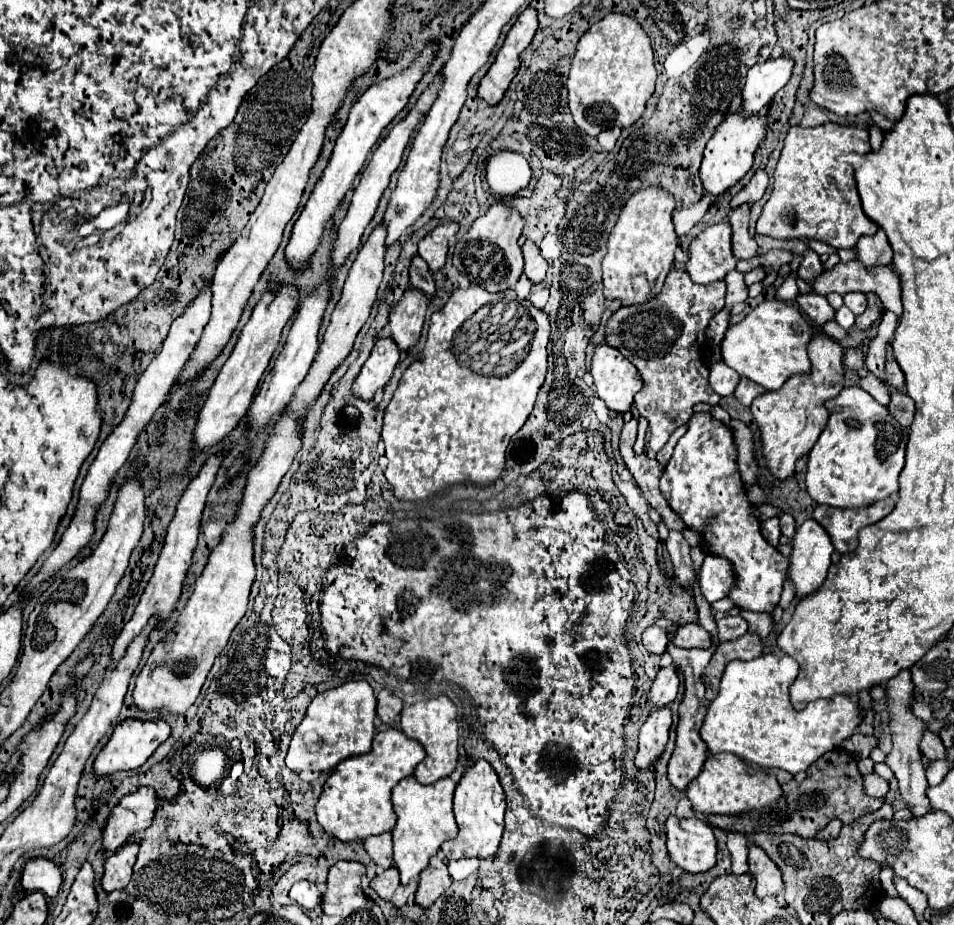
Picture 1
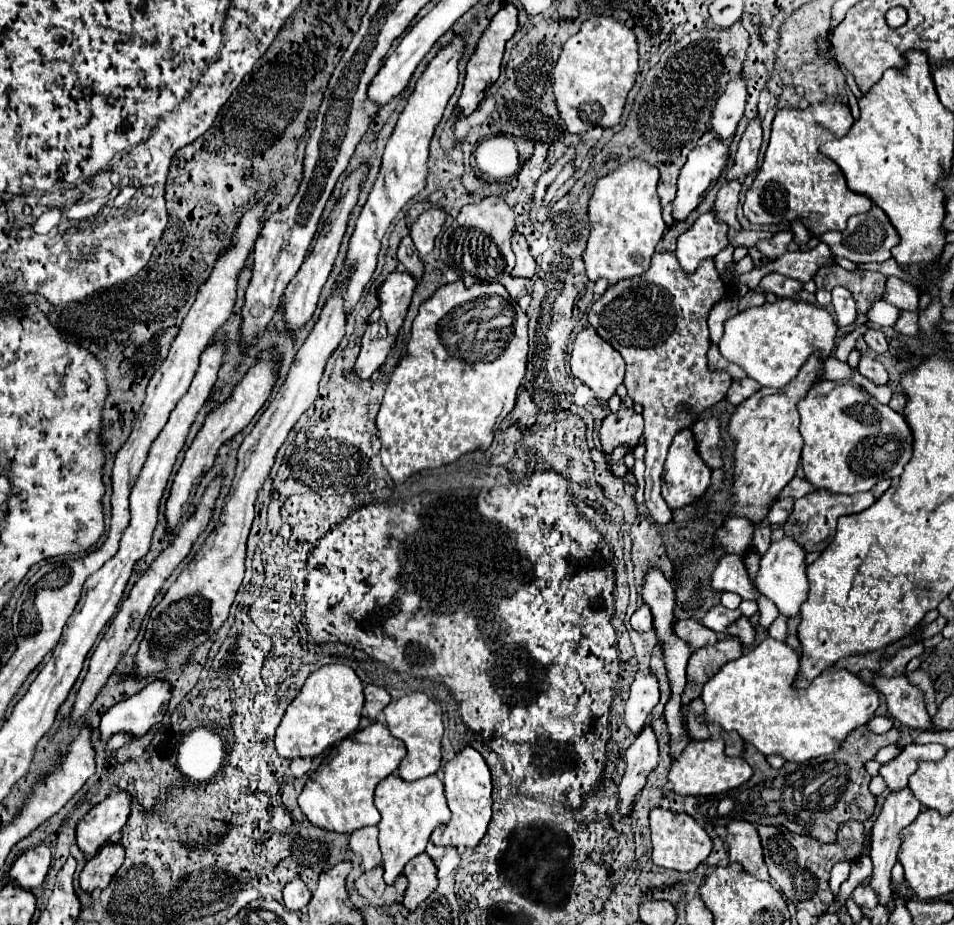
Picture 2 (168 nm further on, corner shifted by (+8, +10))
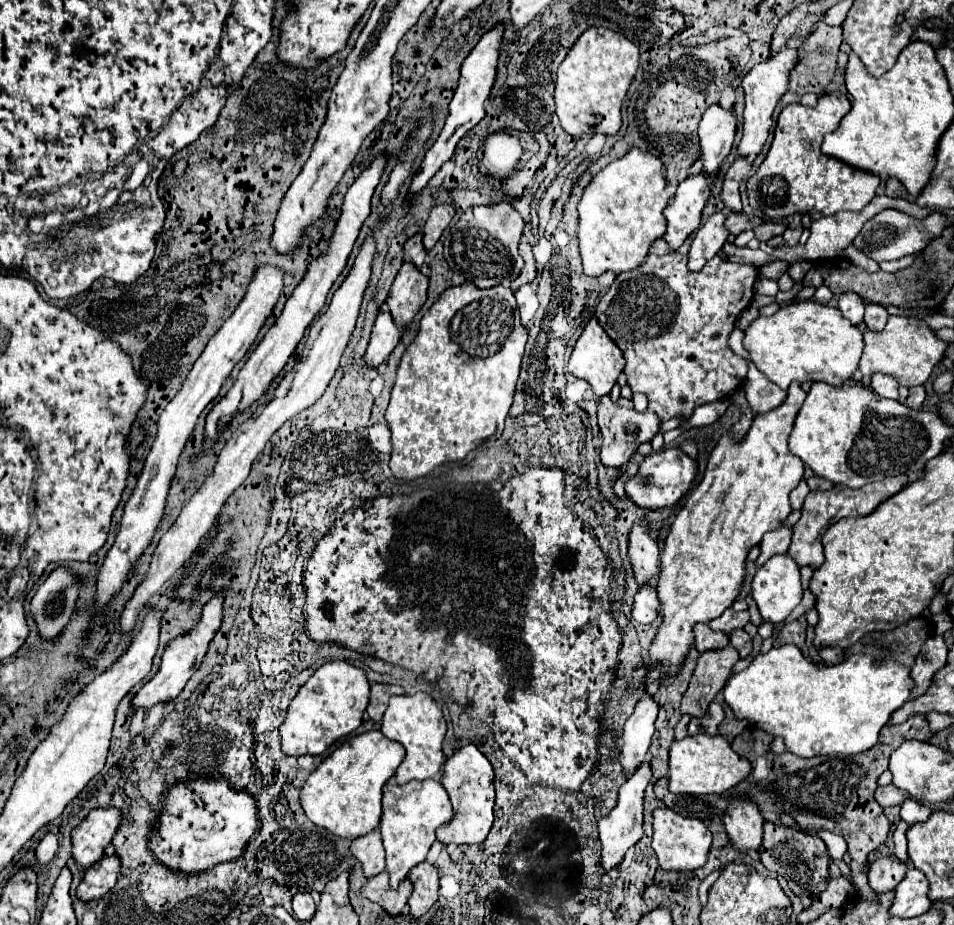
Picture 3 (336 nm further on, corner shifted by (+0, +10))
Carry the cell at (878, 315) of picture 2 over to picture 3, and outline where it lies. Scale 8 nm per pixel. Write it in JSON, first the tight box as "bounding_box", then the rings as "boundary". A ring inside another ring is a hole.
{"bounding_box":[838,293,864,325],"boundary":[[[842,293],[838,297],[838,309],[852,325],[860,325],[864,321],[864,299],[858,293]]]}

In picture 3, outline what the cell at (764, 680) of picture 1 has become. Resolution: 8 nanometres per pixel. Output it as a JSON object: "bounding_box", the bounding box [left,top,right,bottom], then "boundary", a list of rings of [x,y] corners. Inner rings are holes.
{"bounding_box":[724,645,912,759],"boundary":[[[780,645],[772,647],[768,653],[756,655],[744,671],[734,673],[724,687],[724,701],[734,711],[736,719],[748,719],[768,735],[782,737],[790,753],[808,759],[832,753],[854,755],[874,747],[878,743],[878,733],[888,723],[890,715],[910,699],[912,687],[910,669],[874,647],[866,647],[862,653],[852,655],[844,663],[818,669],[804,659],[796,645]],[[874,661],[880,661],[880,665],[876,667]]]}

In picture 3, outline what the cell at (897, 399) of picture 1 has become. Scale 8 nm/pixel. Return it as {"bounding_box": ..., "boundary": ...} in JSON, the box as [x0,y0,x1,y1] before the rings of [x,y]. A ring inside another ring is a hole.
{"bounding_box":[906,387,926,409],"boundary":[[[912,387],[910,393],[908,393],[908,399],[906,399],[906,405],[910,409],[920,409],[922,403],[924,403],[924,397],[926,397],[924,387]]]}

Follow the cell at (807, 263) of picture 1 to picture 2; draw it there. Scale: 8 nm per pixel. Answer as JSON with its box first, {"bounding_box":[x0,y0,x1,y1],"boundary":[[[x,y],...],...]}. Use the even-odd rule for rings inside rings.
{"bounding_box":[756,231,792,257],"boundary":[[[780,231],[776,237],[766,239],[766,241],[758,241],[756,249],[760,253],[764,253],[766,257],[780,257],[782,253],[786,253],[786,245],[792,241],[792,233],[788,231]]]}

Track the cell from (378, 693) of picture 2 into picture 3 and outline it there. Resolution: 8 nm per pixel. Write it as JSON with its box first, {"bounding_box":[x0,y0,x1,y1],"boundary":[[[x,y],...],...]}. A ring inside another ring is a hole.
{"bounding_box":[368,683,404,721],"boundary":[[[376,683],[372,685],[370,691],[370,705],[368,705],[368,715],[372,721],[382,721],[384,709],[388,707],[388,697],[392,695],[402,695],[404,689],[398,685],[384,685],[384,683]]]}

